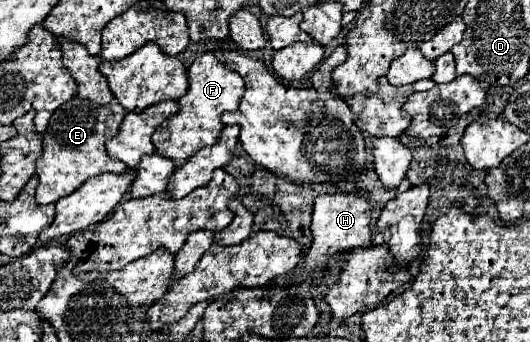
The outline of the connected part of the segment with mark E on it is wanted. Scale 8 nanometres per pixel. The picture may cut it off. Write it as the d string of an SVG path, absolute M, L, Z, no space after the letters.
M73 97L61 105L49 119L49 127L43 133L43 155L37 161L39 185L35 201L39 205L57 203L61 197L71 195L87 179L101 173L125 173L127 165L111 159L105 151L105 143L119 133L125 109L113 101L111 105L95 105L87 99Z

